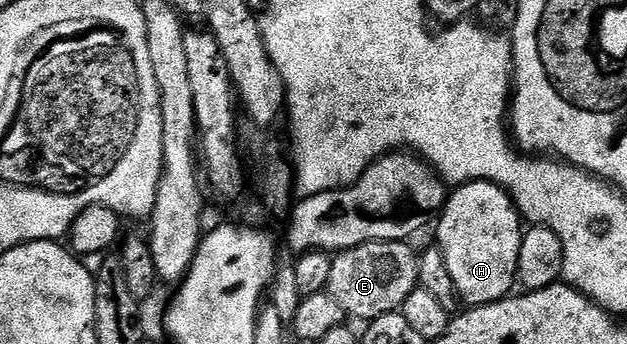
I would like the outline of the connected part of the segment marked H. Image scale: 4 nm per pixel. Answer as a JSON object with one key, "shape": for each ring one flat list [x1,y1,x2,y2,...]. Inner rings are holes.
{"shape":[[487,180,458,185,448,195,437,217,438,224,437,246,443,251,449,274,453,274,455,289,468,305,492,304,512,295,525,224,504,188]]}

